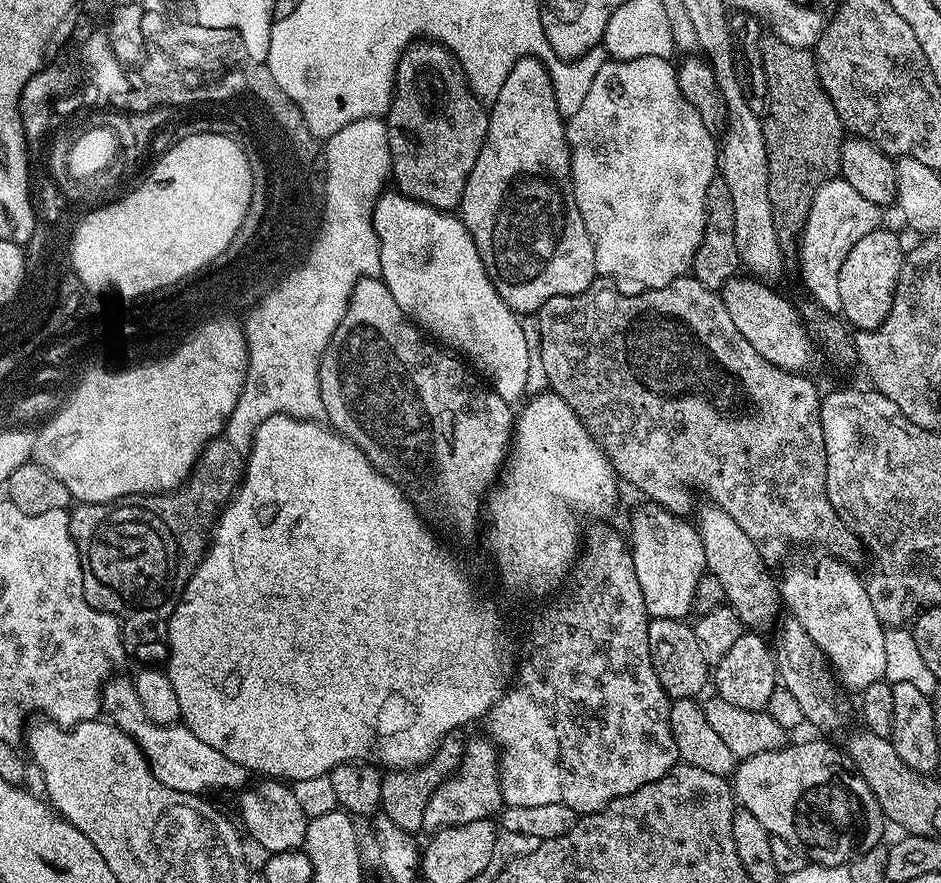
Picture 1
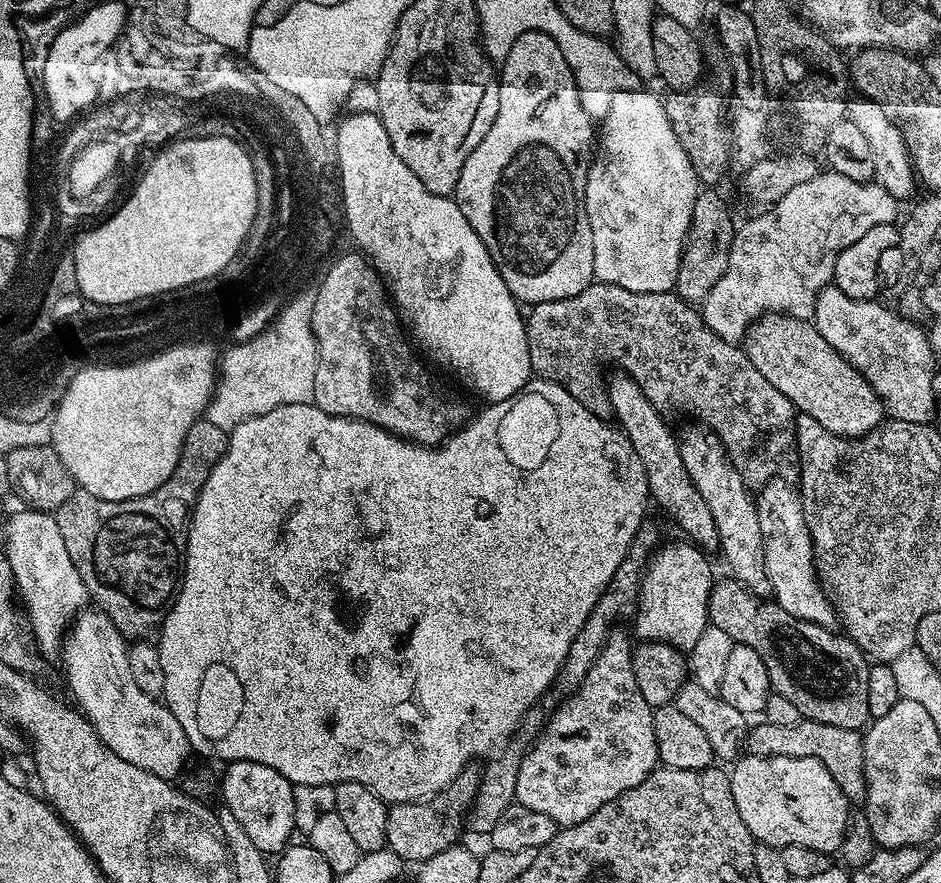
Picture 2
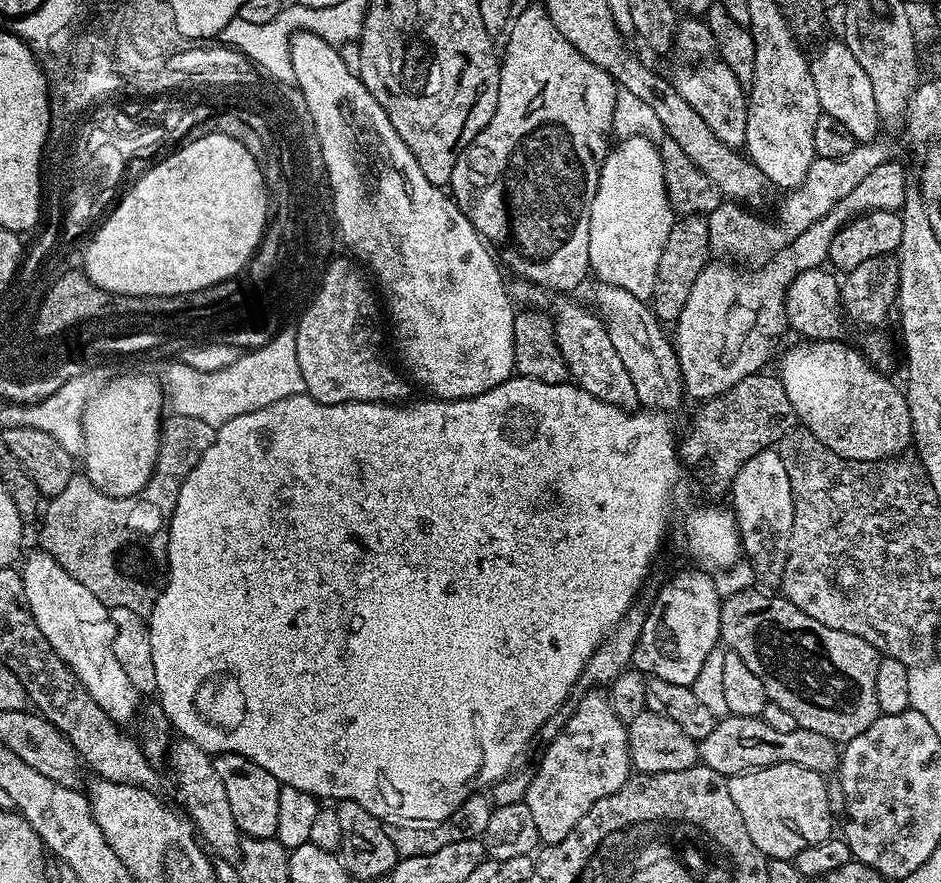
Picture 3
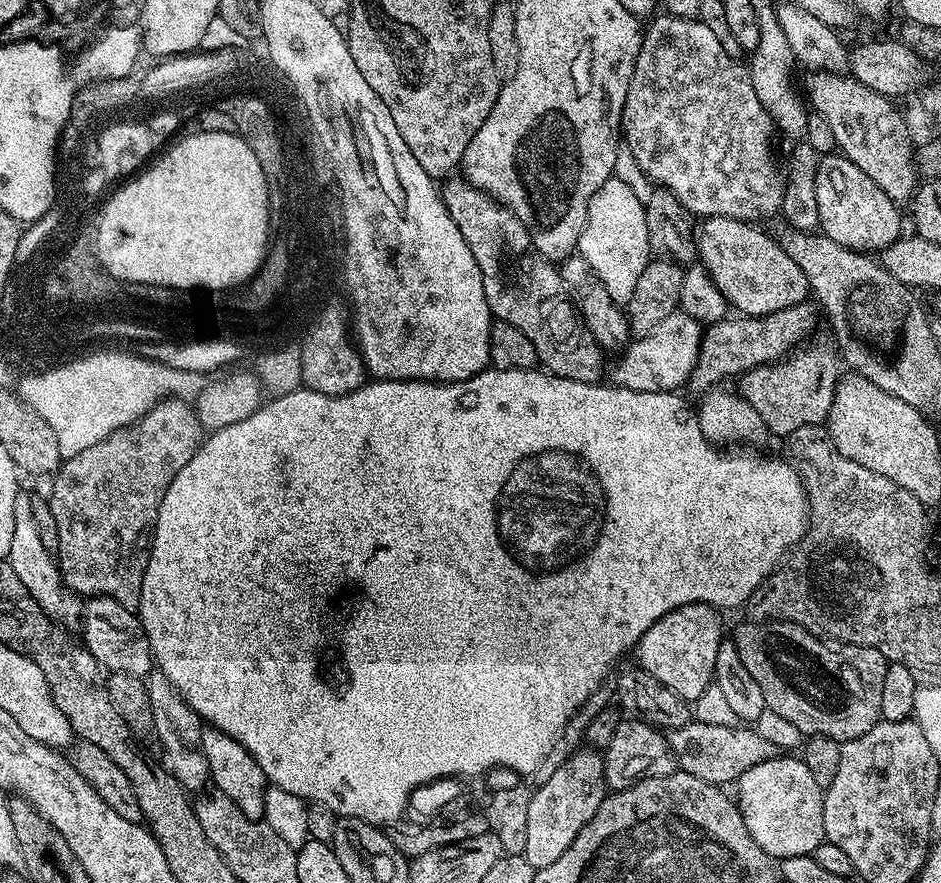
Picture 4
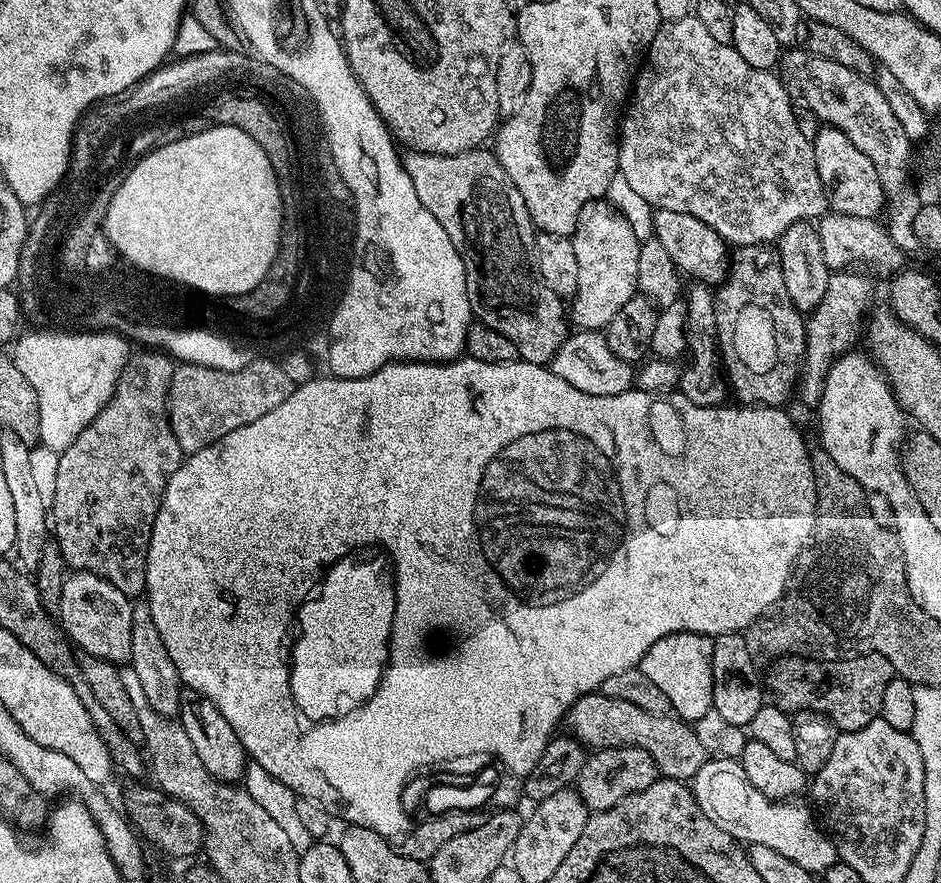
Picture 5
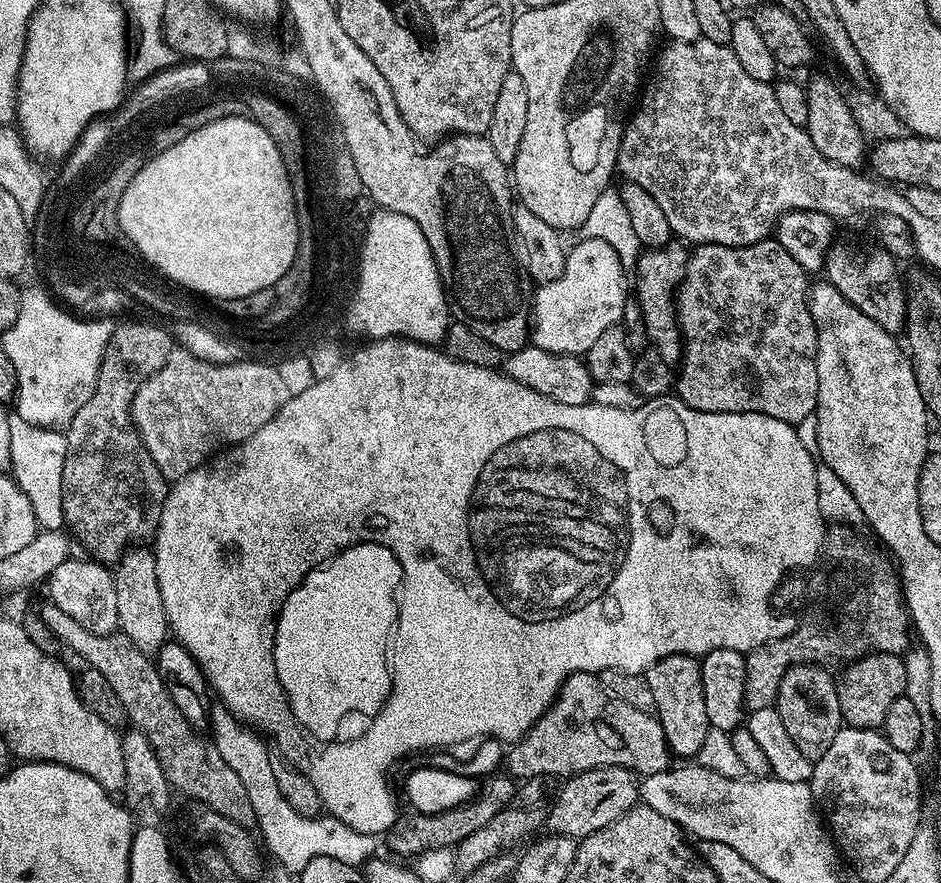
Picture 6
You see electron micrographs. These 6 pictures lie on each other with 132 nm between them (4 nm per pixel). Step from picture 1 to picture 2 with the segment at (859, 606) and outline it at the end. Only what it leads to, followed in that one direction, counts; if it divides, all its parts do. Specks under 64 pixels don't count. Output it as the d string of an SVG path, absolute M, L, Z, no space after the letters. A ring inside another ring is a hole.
M777 478L761 492L764 493L757 495L755 501L758 522L762 526L762 546L766 550L766 570L772 583L775 604L794 618L821 624L823 628L832 628L837 623L838 612L818 579L812 539L806 526L799 491L793 485L791 488L784 478Z

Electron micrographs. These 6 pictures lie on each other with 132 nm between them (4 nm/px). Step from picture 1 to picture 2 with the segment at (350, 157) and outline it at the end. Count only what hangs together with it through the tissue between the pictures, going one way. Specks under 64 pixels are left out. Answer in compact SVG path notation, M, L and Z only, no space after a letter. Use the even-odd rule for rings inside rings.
M293 302L293 303L294 304L290 305L289 308L286 309L285 312L282 313L281 316L278 317L277 320L274 321L273 324L269 326L269 328L262 329L261 332L257 334L257 336L252 336L249 338L249 340L241 339L239 342L236 342L236 343L241 342L241 344L236 344L233 346L233 348L226 349L225 352L222 352L222 355L219 357L218 379L216 382L216 387L212 394L212 399L209 400L208 402L208 407L206 409L206 419L209 420L210 422L214 422L214 426L218 426L219 428L221 428L222 431L231 433L232 429L237 428L237 426L239 426L239 424L241 424L242 422L246 422L247 420L249 420L250 418L254 418L258 414L266 414L267 412L269 412L270 410L274 410L278 406L286 406L287 404L310 404L312 403L312 399L314 398L314 370L316 369L316 335L312 333L312 313L307 303L304 303L304 302Z

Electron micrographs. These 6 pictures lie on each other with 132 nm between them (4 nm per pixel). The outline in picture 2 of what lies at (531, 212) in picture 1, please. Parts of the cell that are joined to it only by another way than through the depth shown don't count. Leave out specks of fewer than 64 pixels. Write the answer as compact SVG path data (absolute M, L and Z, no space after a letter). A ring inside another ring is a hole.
M527 32L517 38L514 46L510 46L510 54L506 54L506 58L499 65L498 79L500 81L498 118L494 118L490 130L486 130L486 138L482 138L482 142L474 146L470 158L466 158L466 166L462 166L462 174L458 177L454 199L462 210L466 222L474 226L474 234L482 238L494 266L498 266L498 274L502 274L502 282L506 282L506 286L517 301L531 306L542 302L554 302L558 298L574 298L574 294L582 294L582 290L586 290L594 282L594 234L590 234L590 218L584 205L588 167L592 165L594 155L594 117L582 106L574 74L566 58L560 56L558 42L554 42L550 34Z

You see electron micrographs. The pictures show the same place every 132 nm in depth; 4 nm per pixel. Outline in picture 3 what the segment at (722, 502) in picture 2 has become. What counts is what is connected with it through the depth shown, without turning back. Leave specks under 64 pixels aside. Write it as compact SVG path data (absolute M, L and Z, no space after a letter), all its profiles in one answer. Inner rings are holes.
M603 282L595 286L595 311L602 317L610 334L610 342L614 350L618 350L618 358L622 358L626 371L630 373L640 404L648 410L671 413L671 408L678 407L680 399L685 399L686 393L684 380L680 376L680 360L676 357L669 333L668 336L664 333L665 325L657 320L651 307L634 294L630 294L630 290L622 290L622 286Z

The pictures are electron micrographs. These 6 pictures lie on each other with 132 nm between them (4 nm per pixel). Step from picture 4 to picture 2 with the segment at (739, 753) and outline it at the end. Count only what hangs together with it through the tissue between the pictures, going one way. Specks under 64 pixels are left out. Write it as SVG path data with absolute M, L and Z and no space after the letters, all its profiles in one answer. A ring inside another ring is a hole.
M798 718L794 726L774 726L767 722L753 723L746 737L746 752L749 756L781 756L782 758L814 758L830 770L830 776L850 802L863 801L864 787L864 742L857 730L842 730L842 726L826 726L826 722L814 722Z

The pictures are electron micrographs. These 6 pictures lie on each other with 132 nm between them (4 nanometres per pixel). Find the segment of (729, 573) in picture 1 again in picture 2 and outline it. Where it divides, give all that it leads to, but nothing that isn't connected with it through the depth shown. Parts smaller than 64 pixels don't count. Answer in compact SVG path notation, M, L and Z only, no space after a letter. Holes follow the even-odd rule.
M619 370L613 371L613 373L614 373L613 376L611 377L609 375L606 380L606 387L608 390L608 401L610 402L610 406L612 407L612 411L614 413L615 423L619 425L624 435L628 437L628 441L631 442L632 445L634 446L634 450L638 454L638 458L640 459L640 461L642 462L642 466L646 470L646 478L648 479L648 491L650 493L651 499L655 501L655 503L657 500L657 502L660 503L661 506L664 507L665 510L668 511L670 515L672 515L673 522L676 523L677 526L680 527L681 530L685 532L685 533L684 532L681 533L683 533L683 535L687 537L687 539L691 541L691 543L699 546L701 549L704 550L709 550L708 548L713 548L713 550L719 549L720 538L718 536L718 526L714 524L714 514L710 514L710 506L706 506L706 502L702 498L702 494L698 494L698 490L694 486L694 482L690 478L690 474L688 473L688 471L686 470L686 466L682 462L682 454L680 453L680 442L677 433L675 431L671 432L671 430L668 429L667 422L664 421L662 417L660 417L661 409L657 407L657 405L652 404L650 402L650 398L646 398L646 394L642 394L642 390L640 389L638 384L634 382L632 378L624 375L624 373Z

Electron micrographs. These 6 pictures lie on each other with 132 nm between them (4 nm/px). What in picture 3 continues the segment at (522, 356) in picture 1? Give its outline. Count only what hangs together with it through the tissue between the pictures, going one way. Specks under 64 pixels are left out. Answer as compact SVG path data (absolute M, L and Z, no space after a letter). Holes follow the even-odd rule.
M298 32L288 41L290 50L290 59L294 61L296 67L296 76L300 76L300 85L303 92L308 92L308 105L312 107L312 116L316 116L316 126L318 132L316 137L324 140L323 152L328 168L332 168L332 184L334 186L334 195L336 195L336 212L340 212L340 224L342 225L342 235L348 236L348 244L372 264L374 274L380 276L382 281L382 290L387 290L388 296L383 303L386 305L386 316L392 319L392 332L396 335L396 344L400 347L400 356L404 359L404 364L408 367L408 372L424 388L429 388L433 397L441 400L468 400L478 394L486 394L486 390L494 390L502 382L513 379L516 372L516 363L514 362L514 318L517 309L514 307L514 301L510 295L509 285L504 284L505 273L498 263L497 257L490 251L489 245L483 236L477 232L476 227L469 222L466 214L452 199L451 195L443 187L437 186L422 174L418 167L418 162L414 154L398 138L398 130L390 122L386 110L378 106L374 94L366 90L366 86L360 80L359 75L340 57L341 49L335 44L328 44L322 37L313 32Z

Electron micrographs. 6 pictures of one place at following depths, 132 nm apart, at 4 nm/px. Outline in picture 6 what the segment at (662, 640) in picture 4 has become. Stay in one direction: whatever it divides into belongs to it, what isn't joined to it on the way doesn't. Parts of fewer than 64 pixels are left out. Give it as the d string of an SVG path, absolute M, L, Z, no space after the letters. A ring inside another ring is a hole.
M670 654L649 666L646 675L654 693L654 715L662 726L669 753L673 757L696 757L698 750L702 750L702 741L706 739L710 727L706 718L706 698L702 695L700 660L686 654Z

